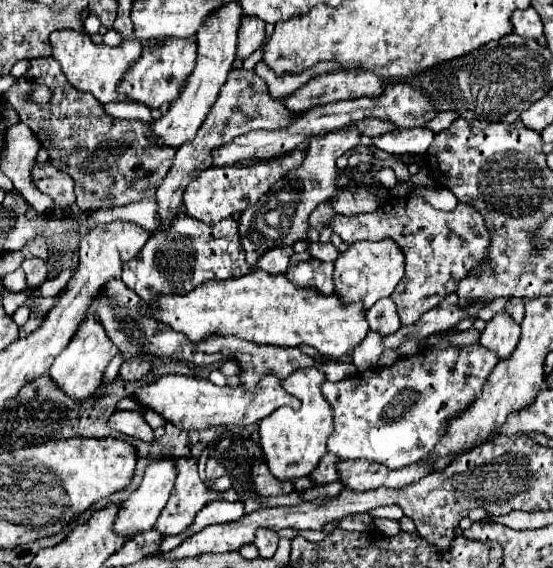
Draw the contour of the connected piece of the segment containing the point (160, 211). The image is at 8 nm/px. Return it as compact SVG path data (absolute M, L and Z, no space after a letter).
M231 69L215 105L211 107L211 113L199 127L197 137L177 151L173 167L169 169L167 177L157 189L157 217L161 221L159 229L167 231L171 227L173 217L179 215L179 207L181 207L181 199L183 199L183 191L187 183L199 177L203 169L211 167L211 153L215 147L255 129L285 129L287 125L291 125L293 119L295 119L295 113L285 109L283 103L277 103L275 99L271 99L271 95L267 93L267 85L263 83L259 75L245 69Z

